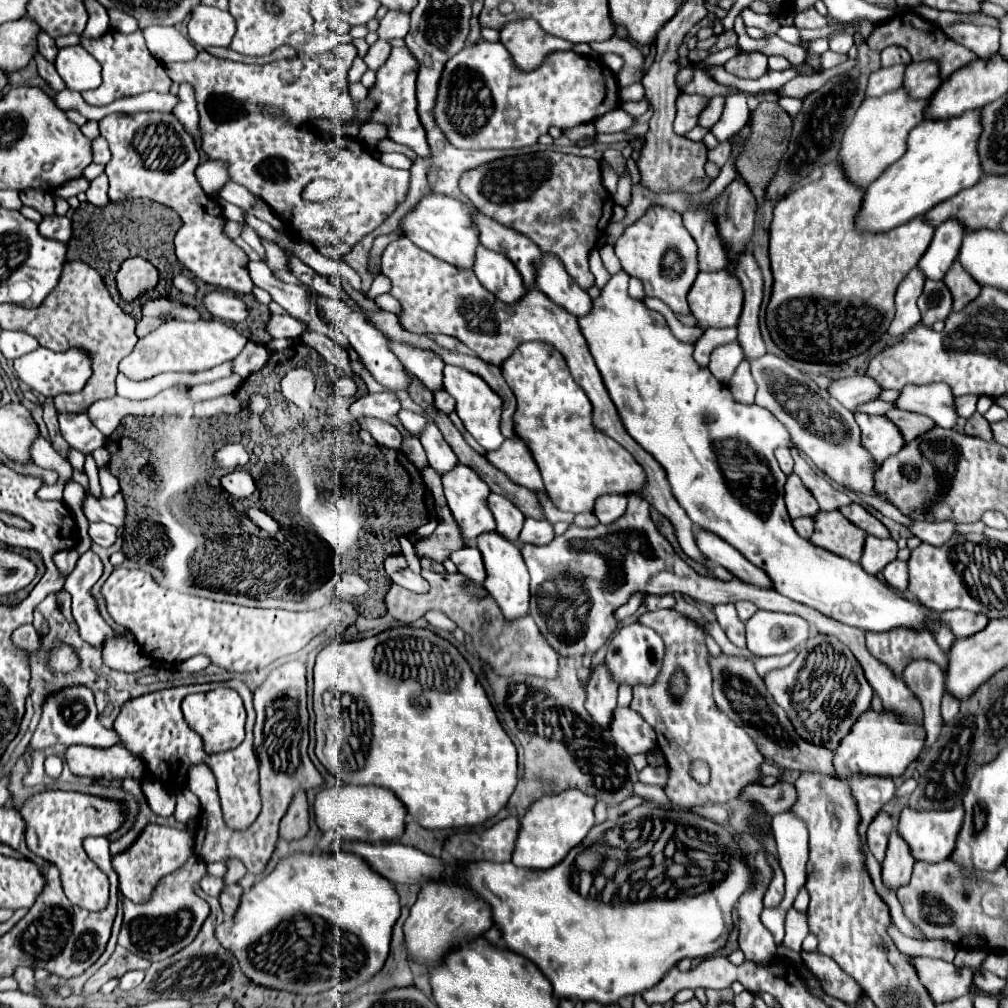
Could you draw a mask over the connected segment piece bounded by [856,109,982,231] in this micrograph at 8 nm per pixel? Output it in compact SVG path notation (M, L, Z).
M980 109L966 111L954 119L926 119L912 129L908 151L892 163L874 183L866 187L862 209L856 225L868 231L888 231L910 219L928 213L934 205L954 197L962 189L972 187L980 175L980 159L976 157L976 141L980 139Z

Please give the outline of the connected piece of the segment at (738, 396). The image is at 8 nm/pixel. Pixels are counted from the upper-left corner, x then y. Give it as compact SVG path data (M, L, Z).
M746 359L736 367L728 387L736 401L748 405L754 403L756 385L750 375L750 363Z

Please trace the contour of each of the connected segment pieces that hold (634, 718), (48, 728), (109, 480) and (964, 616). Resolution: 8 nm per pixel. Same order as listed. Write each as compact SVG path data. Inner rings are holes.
M630 707L626 709L616 709L614 711L614 721L610 723L610 733L616 741L616 745L628 753L648 753L656 745L656 733L652 727Z
M70 687L64 689L52 697L46 699L44 709L42 709L42 719L28 743L30 751L46 749L56 743L62 743L66 747L70 745L88 745L88 747L114 747L118 745L118 733L114 729L106 729L98 723L98 711L94 705L94 695L88 687Z
M102 467L98 473L100 473L100 485L102 485L102 491L104 491L104 497L116 495L120 491L118 479L108 471L108 467Z
M964 609L944 611L944 613L940 613L938 619L940 619L942 623L946 623L958 639L970 637L970 635L982 631L982 629L988 625L988 621L990 621L990 619L984 617L982 613L972 613L972 611L964 611Z

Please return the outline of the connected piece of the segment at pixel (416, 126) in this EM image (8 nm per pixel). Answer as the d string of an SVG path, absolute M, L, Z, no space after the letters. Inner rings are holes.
M394 47L388 61L378 69L376 73L376 85L368 91L368 97L372 97L378 105L372 113L372 121L388 125L390 133L388 137L396 143L402 143L410 147L418 157L430 157L430 149L426 143L426 131L420 123L418 111L416 111L416 73L418 73L416 57L412 57L408 47Z

